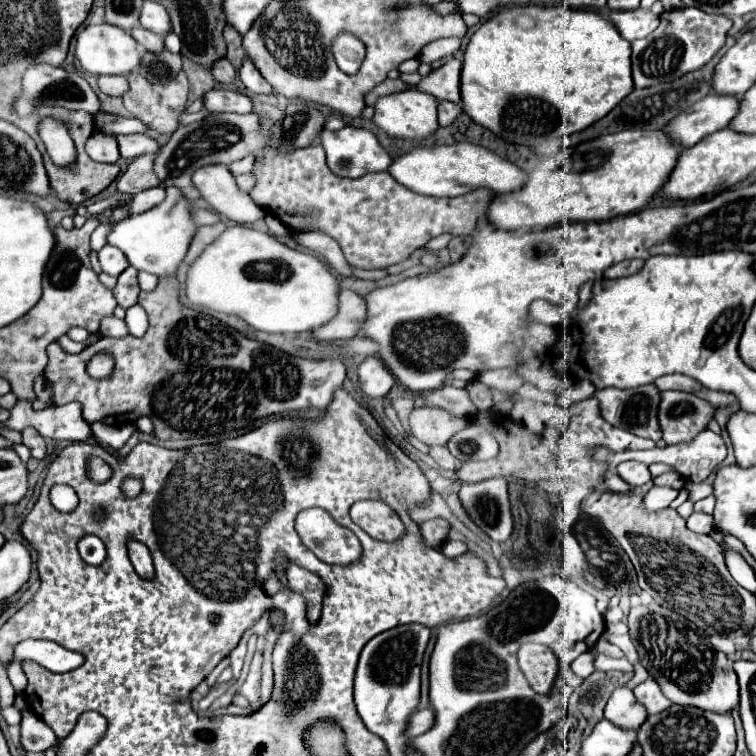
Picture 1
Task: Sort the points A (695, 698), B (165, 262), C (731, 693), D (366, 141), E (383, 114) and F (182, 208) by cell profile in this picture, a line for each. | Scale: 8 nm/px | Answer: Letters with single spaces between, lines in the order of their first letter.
A C
B F
D
E

